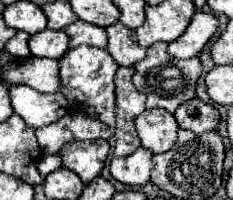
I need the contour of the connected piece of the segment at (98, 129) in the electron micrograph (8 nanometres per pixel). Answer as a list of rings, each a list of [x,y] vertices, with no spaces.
[[[70,112],[58,122],[50,126],[42,126],[36,130],[36,138],[44,154],[58,152],[64,144],[72,140],[108,140],[114,134],[114,128],[102,124],[100,120],[92,120],[80,112]]]

